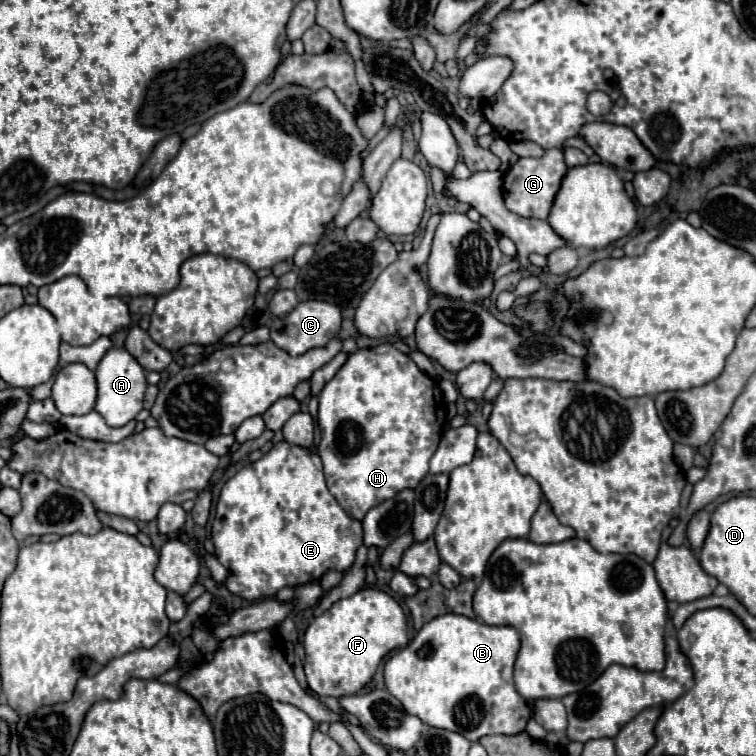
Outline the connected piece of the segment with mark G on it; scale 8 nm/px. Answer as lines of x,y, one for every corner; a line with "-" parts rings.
558,148
546,150
540,158
520,158
504,176
506,208
518,216
546,220
566,172
568,166
564,164
564,152

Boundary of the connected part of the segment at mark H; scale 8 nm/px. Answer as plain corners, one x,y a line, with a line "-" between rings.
388,342
356,350
320,392
320,450
326,454
322,460
330,494
350,518
362,520
370,508
394,498
394,494
414,490
428,474
430,458
438,448
446,422
446,402
442,398
442,390
434,378
422,374
422,370
406,354

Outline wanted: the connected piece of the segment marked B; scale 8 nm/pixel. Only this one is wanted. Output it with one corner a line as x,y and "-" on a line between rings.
458,614
436,616
414,636
414,640
398,650
384,666
386,690
400,700
406,712
418,716
424,724
434,728
464,734
470,742
486,734
518,734
532,718
532,708
524,700
512,680
512,668
520,650
518,630
512,626
488,626
480,620
470,620

